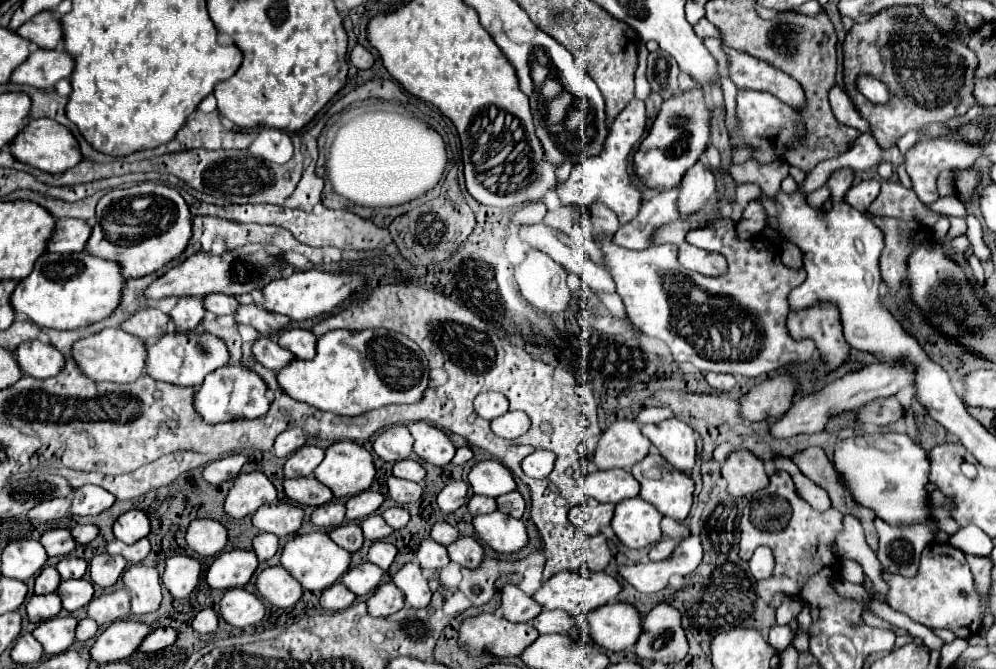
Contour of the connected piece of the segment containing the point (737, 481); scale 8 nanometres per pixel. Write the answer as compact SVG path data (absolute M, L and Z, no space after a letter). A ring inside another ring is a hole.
M734 451L726 465L722 467L722 477L728 481L728 493L734 497L744 497L744 495L752 495L758 493L762 489L766 489L768 483L768 475L762 469L762 463L752 463L758 461L756 455L752 455L750 451ZM742 461L748 463L750 461L750 473L742 471Z

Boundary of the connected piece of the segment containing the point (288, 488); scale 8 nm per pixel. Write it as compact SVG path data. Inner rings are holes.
M312 475L302 477L302 479L286 479L284 491L292 501L296 501L300 505L312 505L312 507L324 505L324 503L332 501L332 497L334 497L332 491L324 483L314 479Z

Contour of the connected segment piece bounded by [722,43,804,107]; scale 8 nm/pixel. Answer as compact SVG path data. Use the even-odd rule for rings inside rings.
M722 43L722 49L728 57L728 75L736 87L768 91L782 99L790 107L800 107L804 103L804 91L800 83L796 83L784 71L770 67L770 63L762 59L754 59L742 51L734 51Z

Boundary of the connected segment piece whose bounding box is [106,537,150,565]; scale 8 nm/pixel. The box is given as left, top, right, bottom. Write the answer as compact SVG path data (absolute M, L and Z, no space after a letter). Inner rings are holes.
M144 537L144 539L136 541L134 545L126 545L126 543L114 539L114 541L108 543L106 551L112 553L112 555L116 555L116 553L122 555L130 565L138 565L138 563L142 563L142 561L146 559L146 555L150 553L150 541Z

